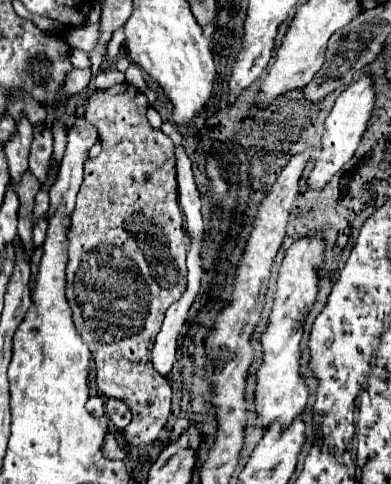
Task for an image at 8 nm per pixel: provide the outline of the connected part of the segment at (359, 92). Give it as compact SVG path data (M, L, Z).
M363 73L359 77L359 81L351 83L337 97L337 101L335 101L329 117L325 119L325 133L323 133L323 141L321 141L323 153L315 161L315 169L307 177L309 187L323 189L331 181L331 177L355 155L355 151L357 151L357 147L359 147L359 143L363 139L363 133L367 131L373 107L375 107L375 81L373 81L373 77L369 73Z

